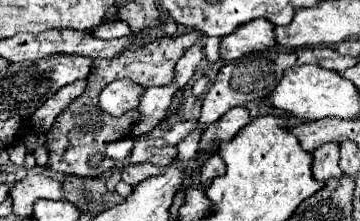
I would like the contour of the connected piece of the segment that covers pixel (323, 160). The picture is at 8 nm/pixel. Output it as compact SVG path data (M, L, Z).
M325 144L325 148L319 148L313 152L313 178L327 182L327 180L339 180L343 176L339 168L339 146L337 144Z

